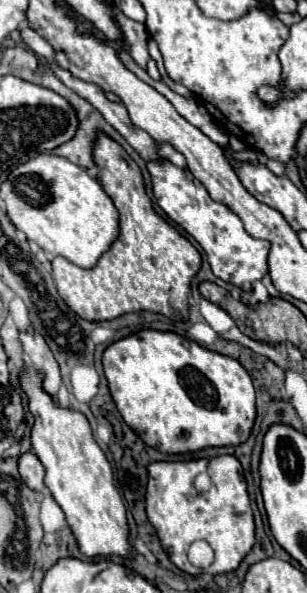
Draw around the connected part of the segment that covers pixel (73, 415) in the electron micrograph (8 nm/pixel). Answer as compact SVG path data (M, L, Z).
M27 366L21 368L19 386L27 394L29 412L35 418L31 428L31 446L45 466L45 486L63 508L81 552L91 558L107 554L131 558L125 506L113 486L111 466L93 438L89 420L85 418L85 414L73 408L59 406L55 398L45 392L41 370Z

